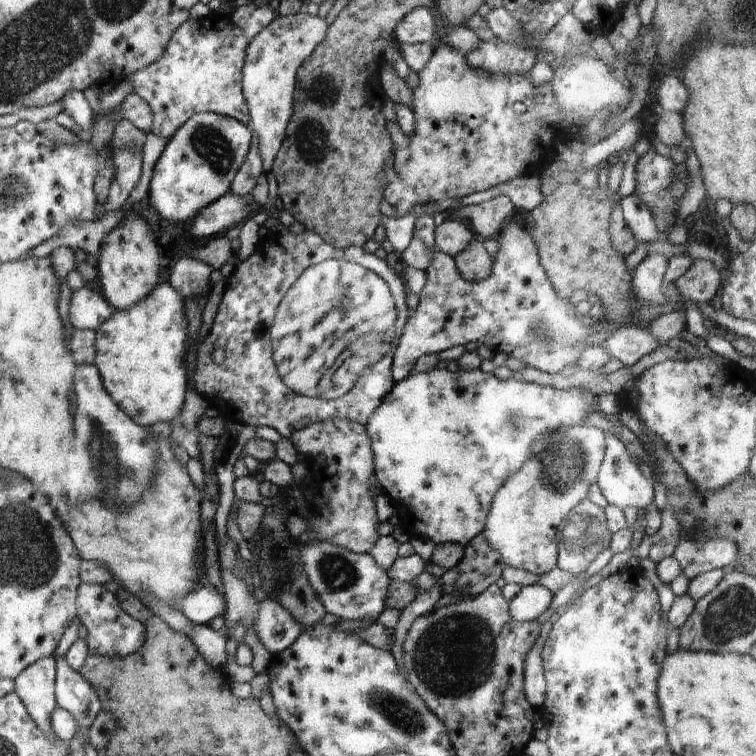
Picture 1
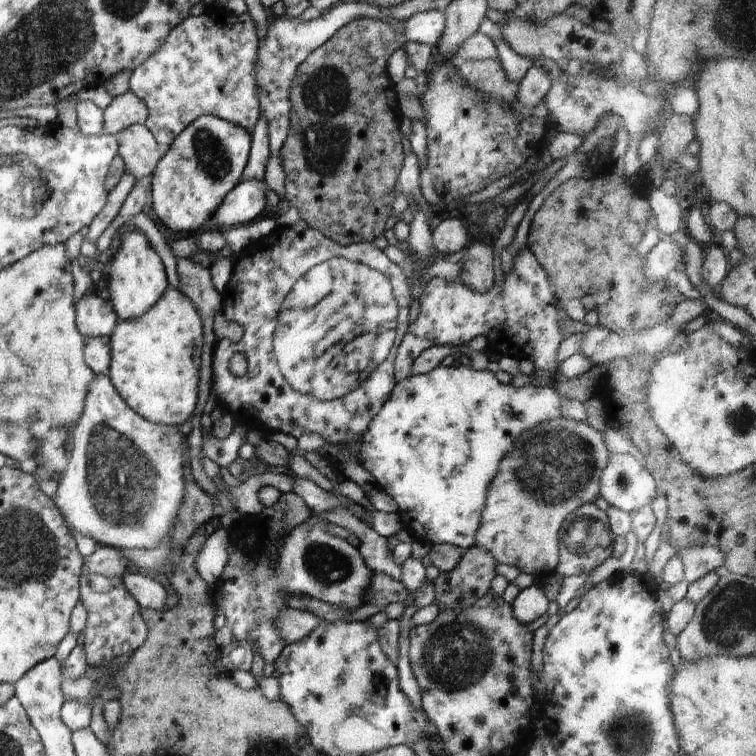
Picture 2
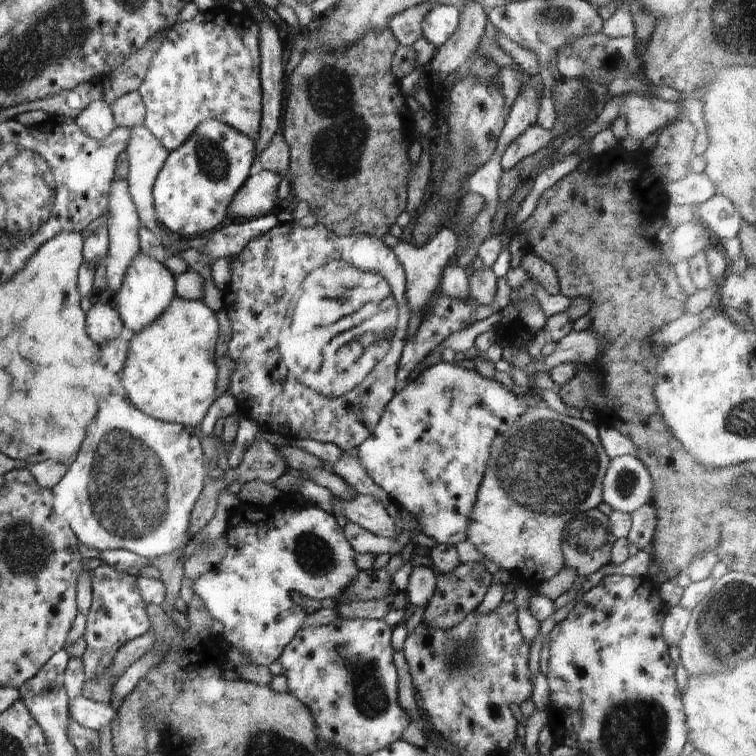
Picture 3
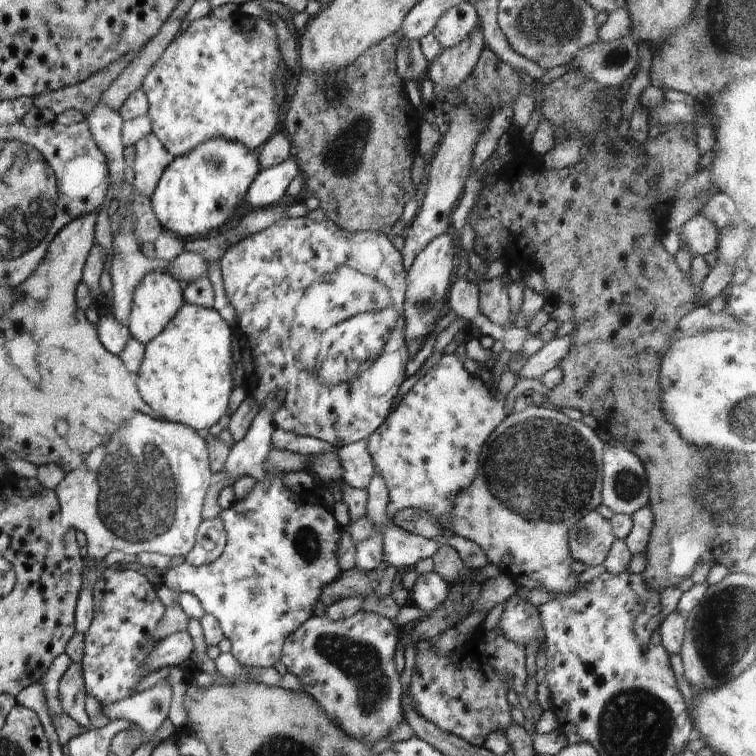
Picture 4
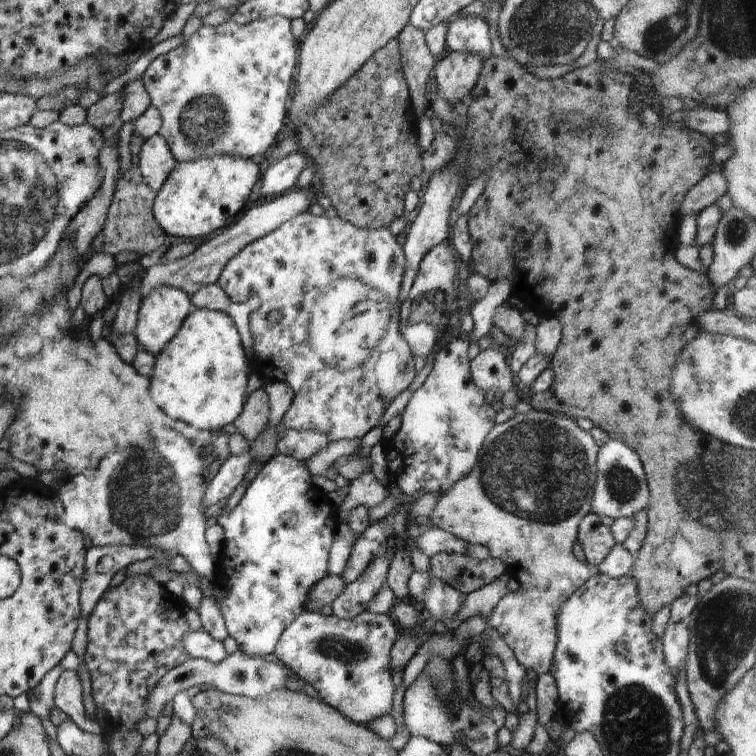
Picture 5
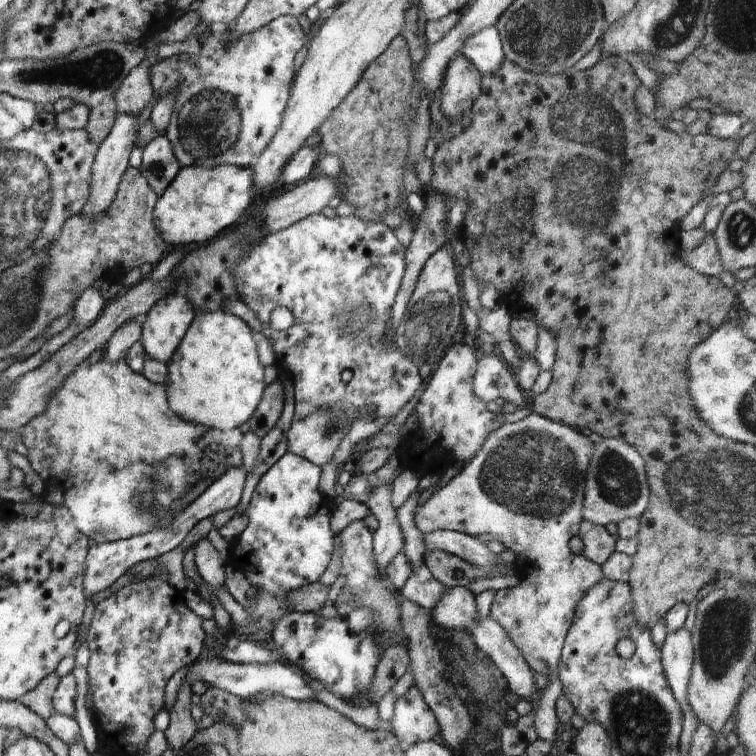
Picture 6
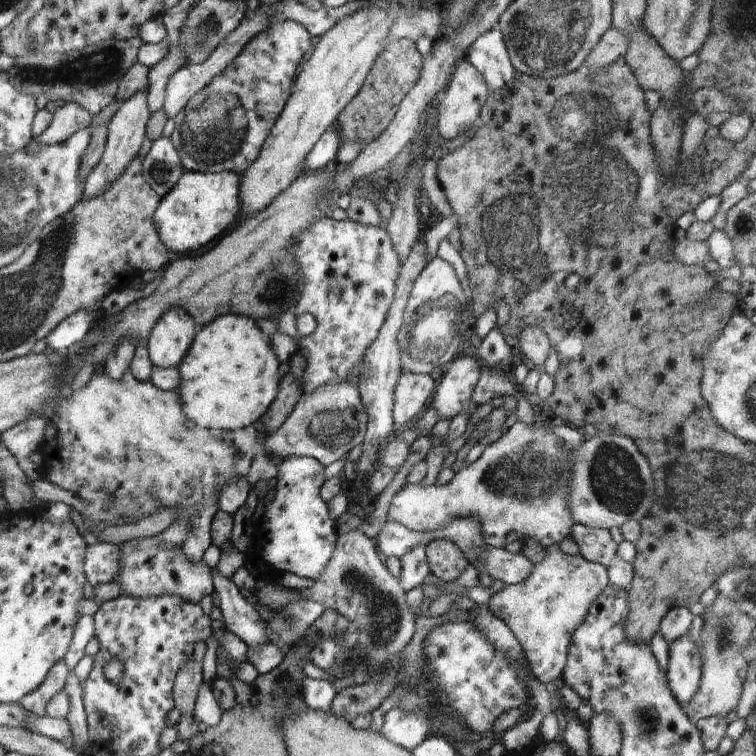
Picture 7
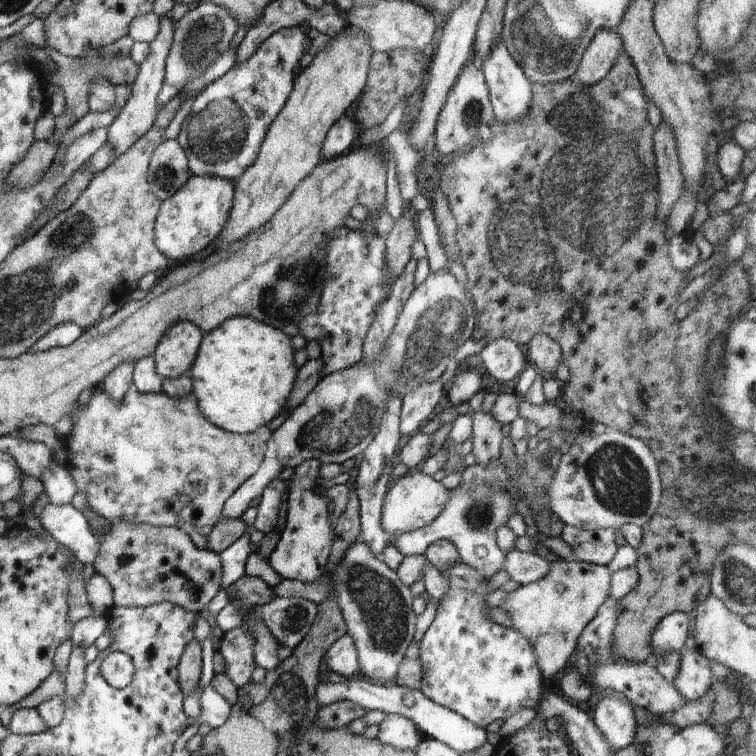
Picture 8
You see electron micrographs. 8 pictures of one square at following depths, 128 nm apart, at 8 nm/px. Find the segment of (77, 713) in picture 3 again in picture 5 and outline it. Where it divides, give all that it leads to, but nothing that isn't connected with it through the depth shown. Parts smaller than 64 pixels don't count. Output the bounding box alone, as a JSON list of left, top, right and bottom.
[144,649,286,720]

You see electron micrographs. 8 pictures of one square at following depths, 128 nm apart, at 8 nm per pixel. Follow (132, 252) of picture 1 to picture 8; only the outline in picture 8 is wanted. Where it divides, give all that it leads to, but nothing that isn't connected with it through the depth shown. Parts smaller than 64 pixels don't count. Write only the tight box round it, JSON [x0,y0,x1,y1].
[152,322,204,379]

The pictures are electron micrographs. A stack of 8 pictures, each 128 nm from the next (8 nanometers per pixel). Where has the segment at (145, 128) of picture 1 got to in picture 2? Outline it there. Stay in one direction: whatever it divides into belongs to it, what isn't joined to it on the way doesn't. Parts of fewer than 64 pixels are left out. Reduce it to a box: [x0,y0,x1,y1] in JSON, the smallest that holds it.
[103,90,148,135]

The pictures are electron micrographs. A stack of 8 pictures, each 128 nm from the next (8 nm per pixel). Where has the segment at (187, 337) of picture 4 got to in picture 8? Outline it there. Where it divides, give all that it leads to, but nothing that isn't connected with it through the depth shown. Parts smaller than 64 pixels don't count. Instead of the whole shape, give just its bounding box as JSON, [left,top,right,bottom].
[190,317,298,433]

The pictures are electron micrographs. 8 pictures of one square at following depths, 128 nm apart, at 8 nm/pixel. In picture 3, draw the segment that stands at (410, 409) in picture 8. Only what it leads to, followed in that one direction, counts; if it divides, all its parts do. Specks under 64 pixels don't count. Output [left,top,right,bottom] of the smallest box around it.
[223,220,411,452]

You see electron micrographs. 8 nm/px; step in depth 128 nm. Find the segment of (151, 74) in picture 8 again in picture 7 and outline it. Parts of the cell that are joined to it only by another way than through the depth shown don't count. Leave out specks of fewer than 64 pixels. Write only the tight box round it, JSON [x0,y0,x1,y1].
[82,89,151,199]

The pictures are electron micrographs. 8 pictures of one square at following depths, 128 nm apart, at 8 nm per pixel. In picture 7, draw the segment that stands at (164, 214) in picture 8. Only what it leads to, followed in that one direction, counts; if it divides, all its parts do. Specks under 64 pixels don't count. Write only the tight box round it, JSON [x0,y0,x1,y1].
[153,170,242,254]

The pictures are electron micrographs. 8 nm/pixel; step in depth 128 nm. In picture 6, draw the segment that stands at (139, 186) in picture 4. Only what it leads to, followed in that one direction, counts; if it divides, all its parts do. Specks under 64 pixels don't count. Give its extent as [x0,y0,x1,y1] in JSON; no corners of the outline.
[139,134,181,196]

